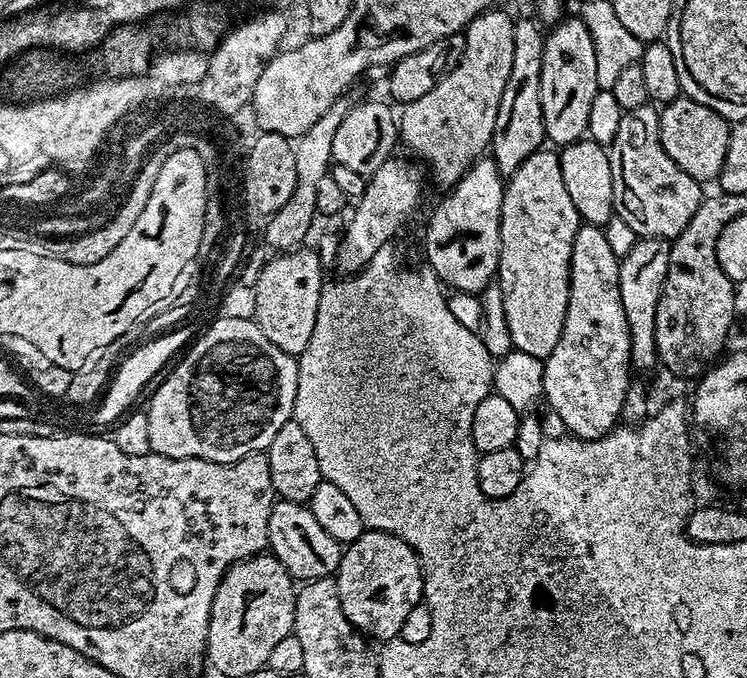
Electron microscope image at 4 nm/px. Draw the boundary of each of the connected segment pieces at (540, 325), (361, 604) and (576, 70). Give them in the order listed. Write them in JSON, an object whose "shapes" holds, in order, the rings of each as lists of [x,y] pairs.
{"shapes":[[[[541,150],[530,154],[530,158],[526,158],[526,162],[518,166],[516,173],[507,177],[500,211],[498,299],[506,316],[506,326],[510,330],[513,349],[545,361],[554,350],[554,346],[558,346],[558,338],[562,338],[568,309],[568,275],[572,243],[576,231],[581,227],[578,210],[574,210],[574,202],[570,202],[570,194],[566,191],[566,182],[562,182],[560,158],[555,151],[552,153]]],[[[365,530],[353,544],[347,545],[334,579],[346,618],[357,632],[373,641],[395,641],[406,614],[421,603],[424,595],[424,576],[420,572],[416,551],[402,538],[391,536],[388,532]]],[[[579,18],[561,19],[544,37],[542,54],[542,122],[544,134],[557,146],[574,144],[585,139],[590,106],[598,86],[598,64],[594,46],[586,26]]]]}

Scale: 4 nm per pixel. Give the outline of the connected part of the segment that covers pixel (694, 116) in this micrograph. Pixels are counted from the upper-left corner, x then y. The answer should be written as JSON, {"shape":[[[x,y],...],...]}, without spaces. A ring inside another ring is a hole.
{"shape":[[[687,98],[671,100],[659,109],[660,137],[666,154],[690,178],[701,182],[715,181],[719,177],[726,150],[728,149],[729,121],[722,119],[714,110]]]}

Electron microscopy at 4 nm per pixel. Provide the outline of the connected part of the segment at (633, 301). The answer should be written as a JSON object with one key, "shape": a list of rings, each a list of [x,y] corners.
{"shape":[[[640,238],[635,241],[636,245],[629,250],[628,253],[623,253],[622,259],[620,260],[620,273],[618,274],[618,290],[620,291],[620,297],[622,298],[622,306],[626,310],[626,326],[630,330],[630,354],[632,355],[632,367],[633,369],[640,370],[640,368],[652,368],[657,367],[658,357],[656,354],[656,339],[654,338],[654,318],[658,312],[658,298],[662,294],[664,289],[664,283],[666,282],[666,270],[668,269],[668,250],[670,247],[669,241],[667,240],[653,240],[651,238]]]}

